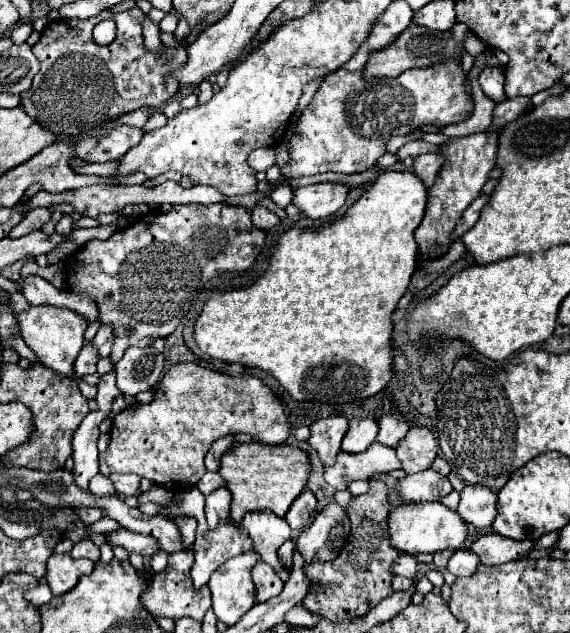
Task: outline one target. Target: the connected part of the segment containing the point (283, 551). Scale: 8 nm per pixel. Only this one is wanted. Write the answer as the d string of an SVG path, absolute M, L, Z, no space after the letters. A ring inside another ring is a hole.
M290 539L285 541L277 551L278 558L283 567L291 568L293 565L292 557L295 550L295 544Z

